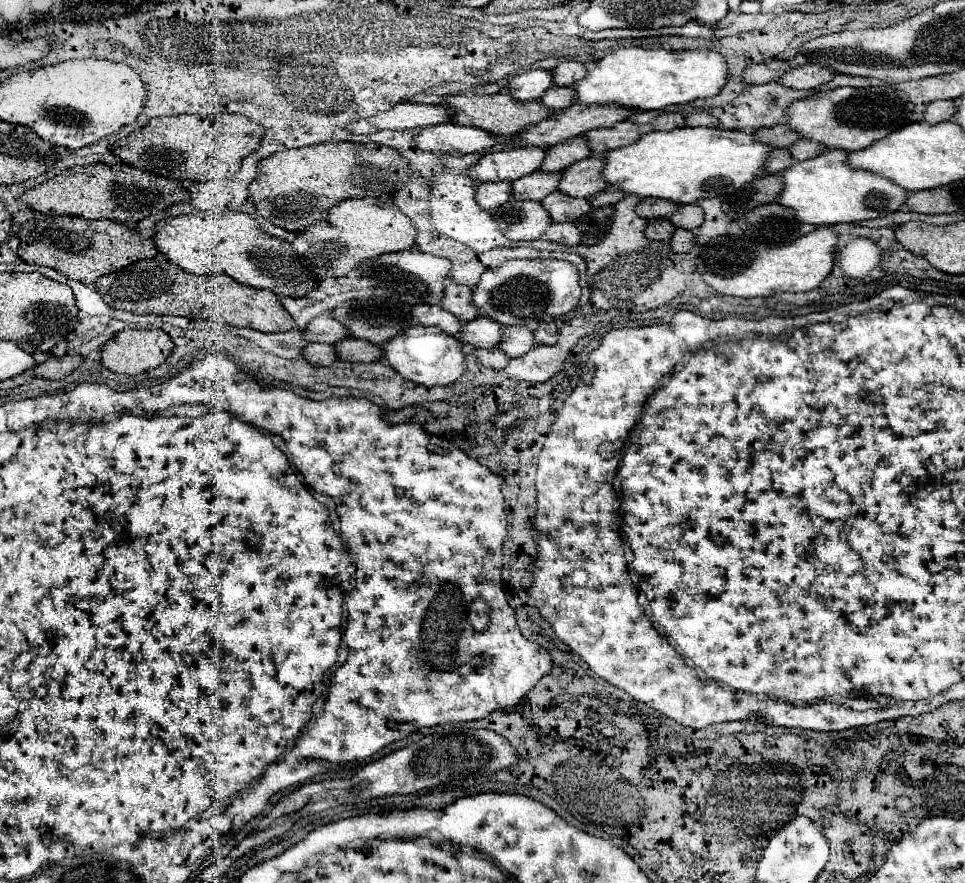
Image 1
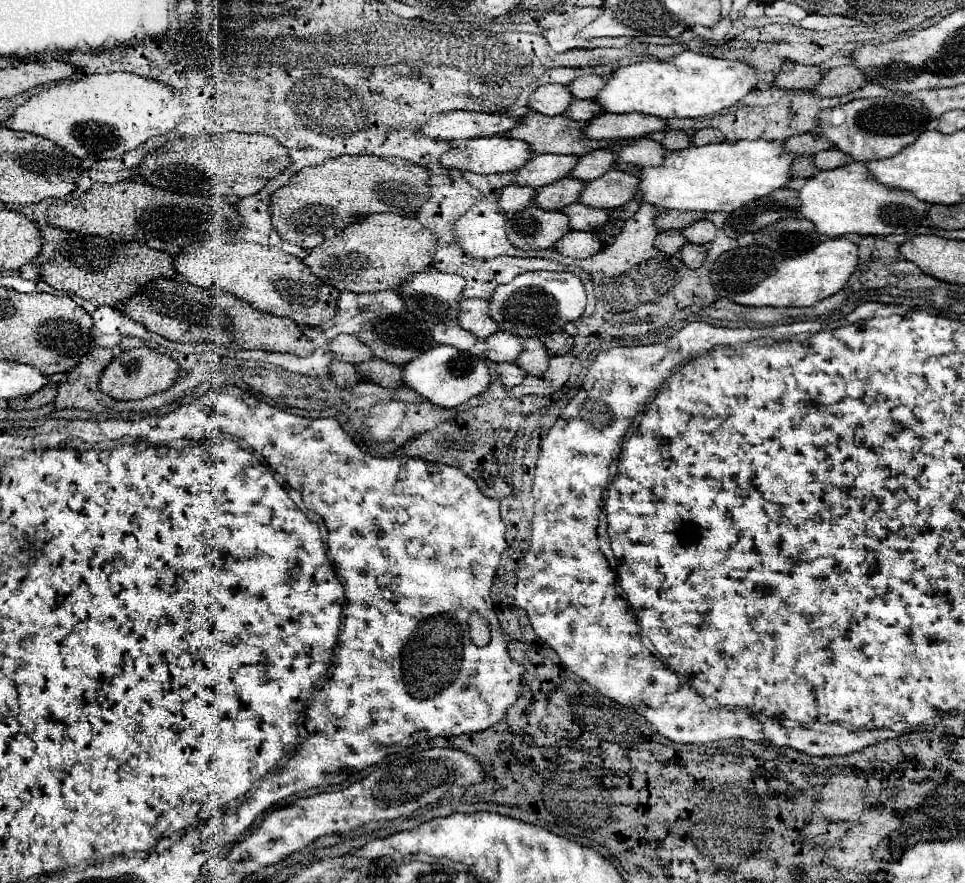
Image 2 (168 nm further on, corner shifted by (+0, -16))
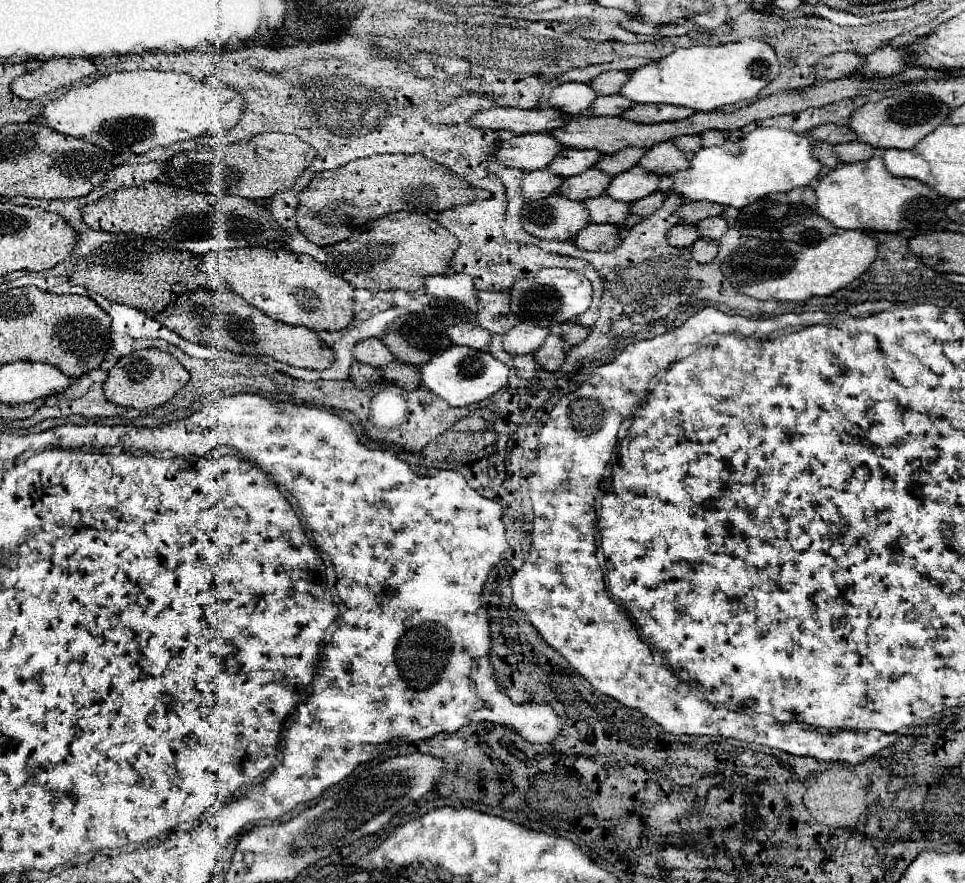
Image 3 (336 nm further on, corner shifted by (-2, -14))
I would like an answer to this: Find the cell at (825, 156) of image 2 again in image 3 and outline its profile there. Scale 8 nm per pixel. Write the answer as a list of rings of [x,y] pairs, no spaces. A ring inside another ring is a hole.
[[[848,142],[848,144],[834,146],[834,154],[842,162],[862,162],[862,160],[868,160],[870,156],[874,156],[874,152],[876,150],[864,142]]]

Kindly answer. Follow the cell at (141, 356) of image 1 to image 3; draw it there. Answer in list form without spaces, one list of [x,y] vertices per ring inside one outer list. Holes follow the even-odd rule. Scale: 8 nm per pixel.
[[[138,350],[120,358],[116,366],[108,370],[108,380],[104,382],[104,394],[114,404],[148,410],[166,404],[188,382],[188,378],[190,374],[172,354],[162,350]]]

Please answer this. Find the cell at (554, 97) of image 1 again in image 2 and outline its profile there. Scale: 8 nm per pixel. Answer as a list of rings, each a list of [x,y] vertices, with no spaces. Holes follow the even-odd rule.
[[[574,100],[572,108],[568,108],[566,116],[572,120],[592,120],[600,116],[604,110],[596,100]]]

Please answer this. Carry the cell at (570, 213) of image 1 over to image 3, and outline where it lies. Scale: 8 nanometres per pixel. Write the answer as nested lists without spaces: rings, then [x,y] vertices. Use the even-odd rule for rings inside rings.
[[[604,194],[584,200],[584,206],[590,212],[590,222],[594,224],[620,224],[630,214],[630,204],[612,200]]]

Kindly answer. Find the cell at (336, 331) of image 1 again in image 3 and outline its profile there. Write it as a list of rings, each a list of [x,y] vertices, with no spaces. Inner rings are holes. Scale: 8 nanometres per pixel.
[[[364,338],[362,342],[358,342],[358,346],[354,346],[354,358],[358,362],[364,364],[372,364],[376,368],[386,366],[388,362],[394,360],[394,356],[390,354],[390,350],[382,344],[380,338]]]

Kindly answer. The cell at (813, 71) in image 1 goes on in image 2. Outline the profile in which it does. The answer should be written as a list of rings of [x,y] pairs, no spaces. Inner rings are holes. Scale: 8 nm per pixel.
[[[856,64],[832,68],[824,76],[824,84],[818,84],[814,88],[814,94],[818,96],[842,96],[848,92],[854,92],[856,88],[862,88],[868,84],[866,72],[856,68]]]

